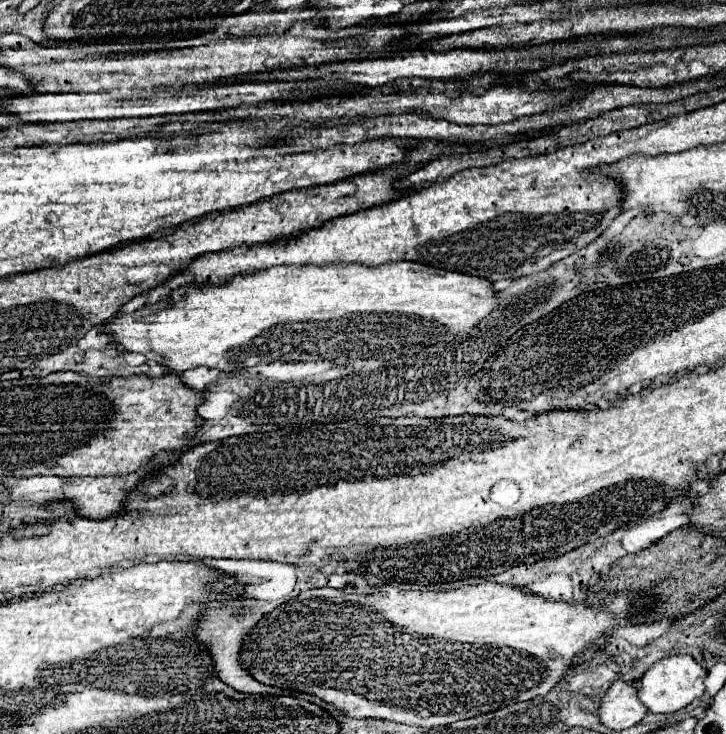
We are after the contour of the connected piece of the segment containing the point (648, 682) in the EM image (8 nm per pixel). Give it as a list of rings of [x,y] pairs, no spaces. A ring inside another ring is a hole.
[[[672,655],[658,663],[654,663],[638,681],[638,699],[648,707],[652,713],[672,713],[694,699],[698,699],[706,691],[706,669],[702,669],[694,657],[690,655]]]

